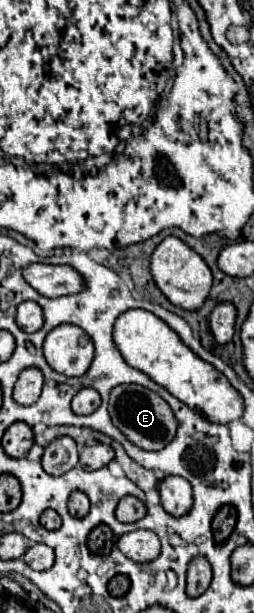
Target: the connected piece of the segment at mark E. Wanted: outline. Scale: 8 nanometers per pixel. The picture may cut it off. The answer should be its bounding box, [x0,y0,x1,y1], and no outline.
[108,384,178,450]

